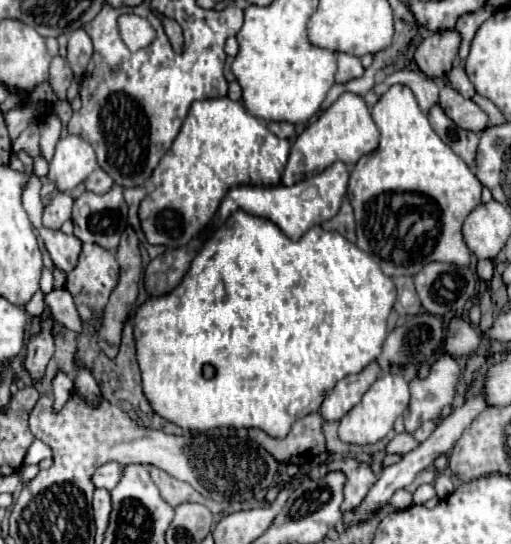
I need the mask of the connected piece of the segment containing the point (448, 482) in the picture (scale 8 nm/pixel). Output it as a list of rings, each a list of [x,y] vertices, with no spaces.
[[[438,474],[434,486],[436,486],[436,492],[438,492],[438,498],[440,500],[448,498],[448,494],[454,492],[454,482],[452,482],[452,478],[448,474]]]

